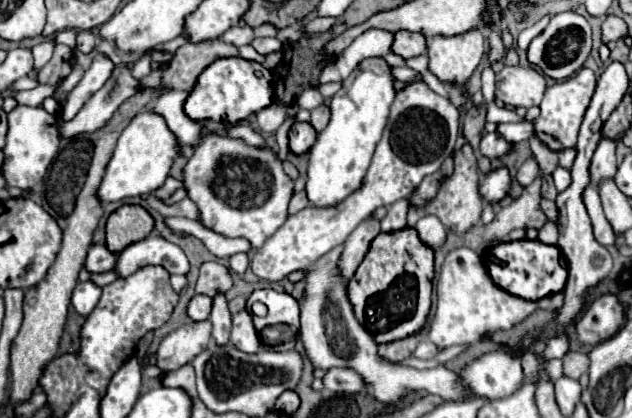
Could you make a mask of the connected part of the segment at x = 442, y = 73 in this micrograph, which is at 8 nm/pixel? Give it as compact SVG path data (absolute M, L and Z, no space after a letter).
M480 30L460 36L436 36L428 46L428 70L444 84L466 84L486 54Z

